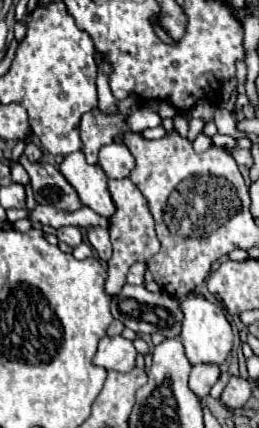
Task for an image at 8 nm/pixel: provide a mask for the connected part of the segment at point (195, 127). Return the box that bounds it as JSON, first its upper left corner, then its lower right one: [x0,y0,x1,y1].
[185,113,205,143]

